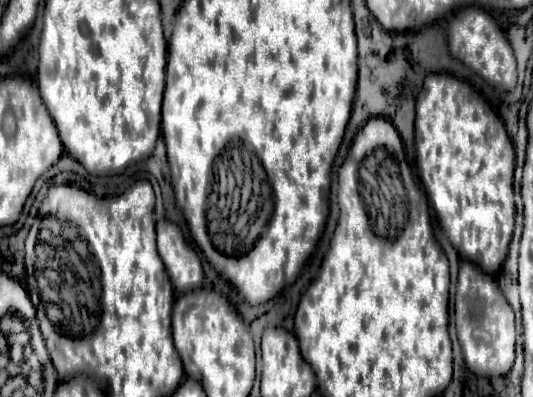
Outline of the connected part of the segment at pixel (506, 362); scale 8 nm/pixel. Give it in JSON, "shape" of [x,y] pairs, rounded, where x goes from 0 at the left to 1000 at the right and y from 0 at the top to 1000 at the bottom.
{"shape":[[[863,657],[863,688],[856,713],[856,839],[867,869],[871,909],[882,935],[904,950],[931,950],[949,945],[964,914],[964,783],[949,758],[946,738],[938,733],[931,703],[923,693],[908,693],[901,673],[886,673],[878,657]]]}

